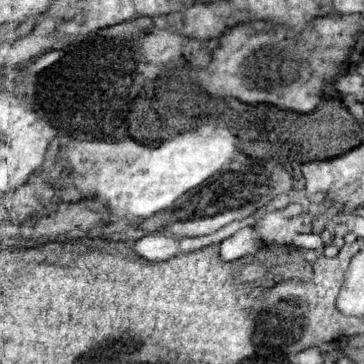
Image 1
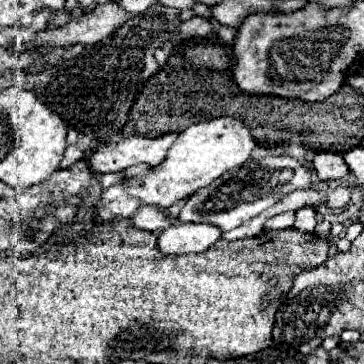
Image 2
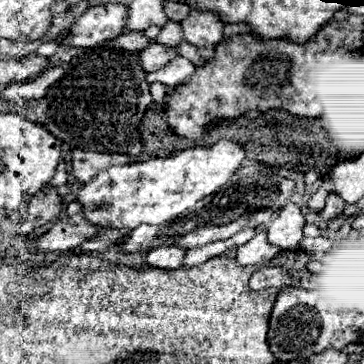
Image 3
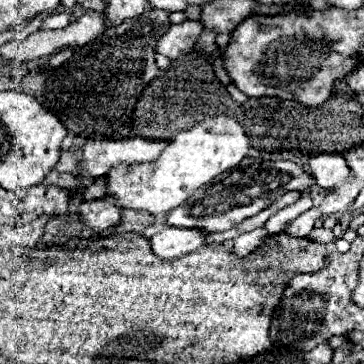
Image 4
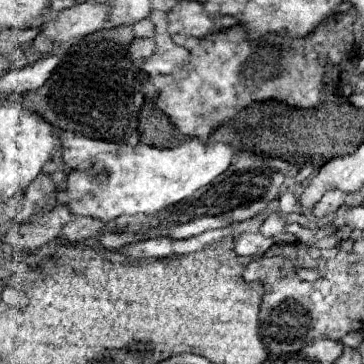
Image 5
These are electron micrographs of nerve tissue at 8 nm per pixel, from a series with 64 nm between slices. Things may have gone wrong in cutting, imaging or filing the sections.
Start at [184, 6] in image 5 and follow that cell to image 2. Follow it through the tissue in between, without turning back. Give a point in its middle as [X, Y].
[232, 11]

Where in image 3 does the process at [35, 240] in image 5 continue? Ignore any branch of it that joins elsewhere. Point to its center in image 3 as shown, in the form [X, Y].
[66, 235]

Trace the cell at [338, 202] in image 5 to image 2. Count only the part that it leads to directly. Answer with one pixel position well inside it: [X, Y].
[329, 167]

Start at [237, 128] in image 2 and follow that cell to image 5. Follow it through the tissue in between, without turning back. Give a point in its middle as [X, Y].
[135, 178]

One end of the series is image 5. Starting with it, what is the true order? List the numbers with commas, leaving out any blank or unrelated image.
5, 3, 1, 4, 2

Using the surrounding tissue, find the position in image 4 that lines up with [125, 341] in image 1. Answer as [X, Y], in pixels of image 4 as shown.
[139, 340]

